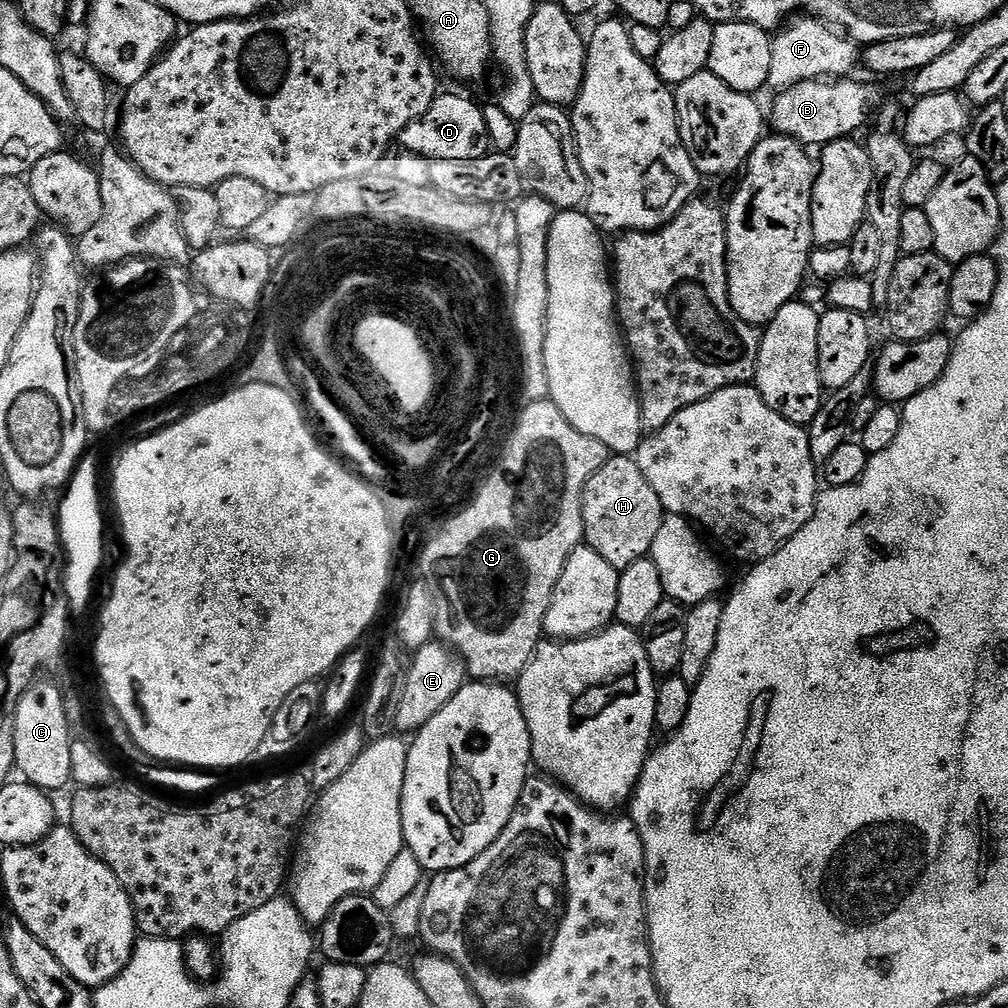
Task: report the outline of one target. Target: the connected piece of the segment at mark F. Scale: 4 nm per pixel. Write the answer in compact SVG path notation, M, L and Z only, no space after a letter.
M800 14L789 19L772 36L770 78L767 87L783 90L807 80L823 81L825 78L844 78L851 73L848 71L855 64L858 64L858 48L847 35L833 30L825 21L818 20L814 16Z

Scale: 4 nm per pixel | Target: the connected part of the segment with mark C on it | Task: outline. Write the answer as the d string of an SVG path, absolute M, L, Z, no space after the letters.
M33 682L22 694L14 714L14 758L15 771L21 772L27 783L43 788L49 794L56 794L59 788L72 784L70 774L70 750L74 735L68 727L70 721L63 709L63 698L55 683Z

